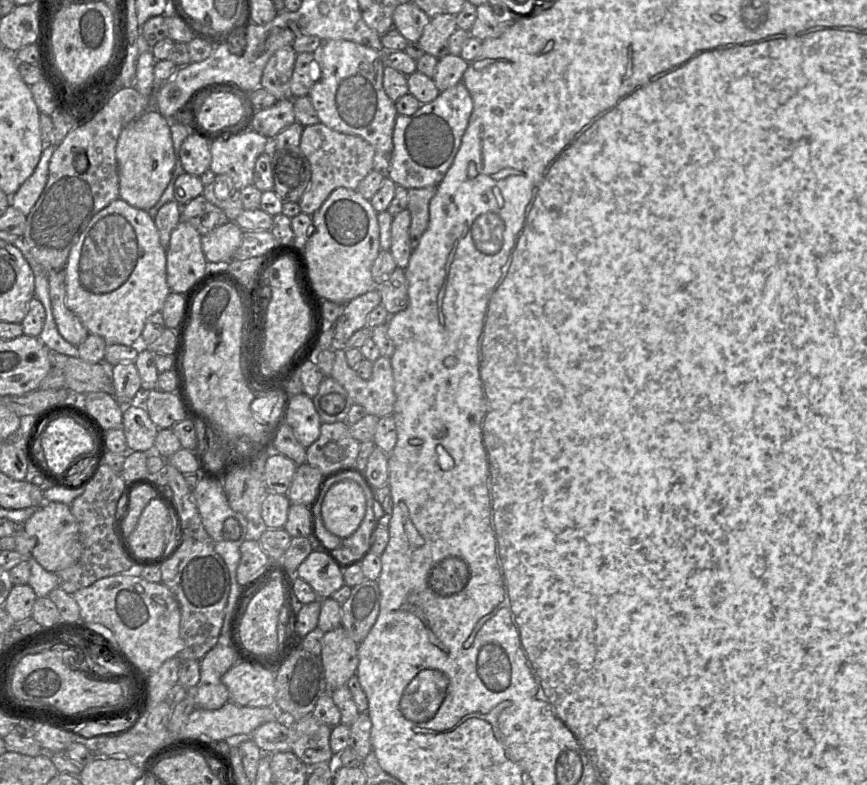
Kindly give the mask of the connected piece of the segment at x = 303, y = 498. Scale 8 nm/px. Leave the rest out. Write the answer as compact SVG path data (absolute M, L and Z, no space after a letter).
M307 462L297 465L291 485L286 493L291 504L307 505L308 509L318 498L322 472Z

